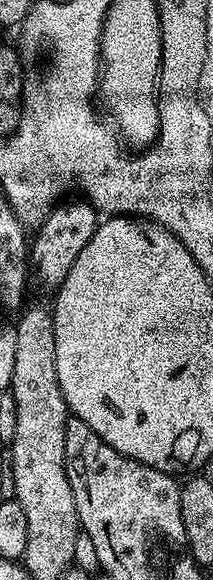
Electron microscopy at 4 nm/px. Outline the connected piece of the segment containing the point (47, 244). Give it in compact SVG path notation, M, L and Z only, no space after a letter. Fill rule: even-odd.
M78 199L56 203L34 233L35 240L33 236L29 244L30 275L34 283L36 280L48 294L58 292L61 282L65 282L65 277L69 275L73 262L77 262L77 254L85 250L89 238L93 238L101 223L101 216L96 208L86 199ZM67 202L68 204L63 204Z

